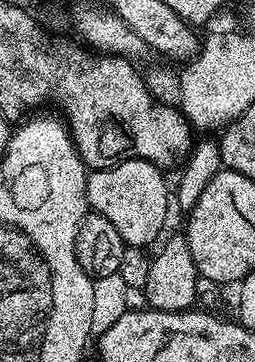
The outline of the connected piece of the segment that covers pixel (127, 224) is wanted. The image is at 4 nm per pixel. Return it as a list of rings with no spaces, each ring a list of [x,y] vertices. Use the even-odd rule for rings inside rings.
[[[125,160],[111,168],[93,169],[86,177],[86,203],[97,215],[108,218],[108,222],[116,226],[127,246],[149,249],[161,232],[165,208],[172,203],[162,176],[165,176],[163,169],[147,160]]]

